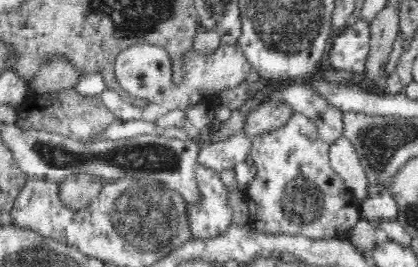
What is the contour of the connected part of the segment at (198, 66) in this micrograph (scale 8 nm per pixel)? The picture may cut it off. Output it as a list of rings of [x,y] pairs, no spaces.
[[[235,44],[221,45],[210,55],[202,55],[195,50],[185,55],[185,62],[189,63],[189,85],[185,85],[185,89],[171,89],[165,91],[165,109],[159,111],[159,117],[163,113],[169,113],[173,109],[187,109],[191,105],[197,103],[208,103],[212,101],[214,105],[220,105],[219,93],[225,89],[233,89],[237,85],[244,84],[247,79],[251,66],[245,57],[245,54]]]

